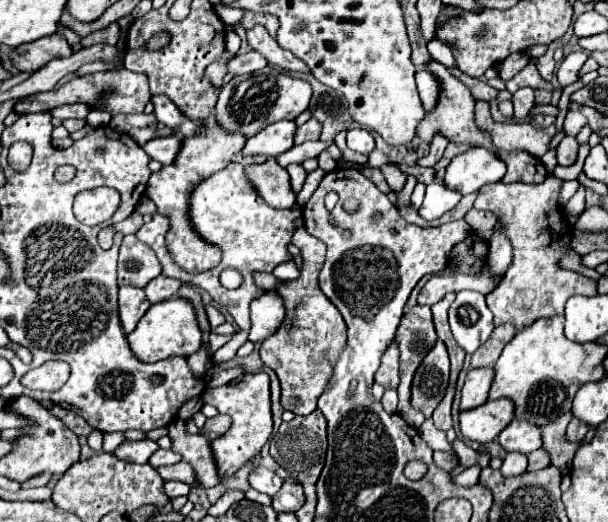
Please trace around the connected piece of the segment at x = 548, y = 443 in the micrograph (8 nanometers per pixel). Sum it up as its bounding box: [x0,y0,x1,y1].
[542,411,580,471]

